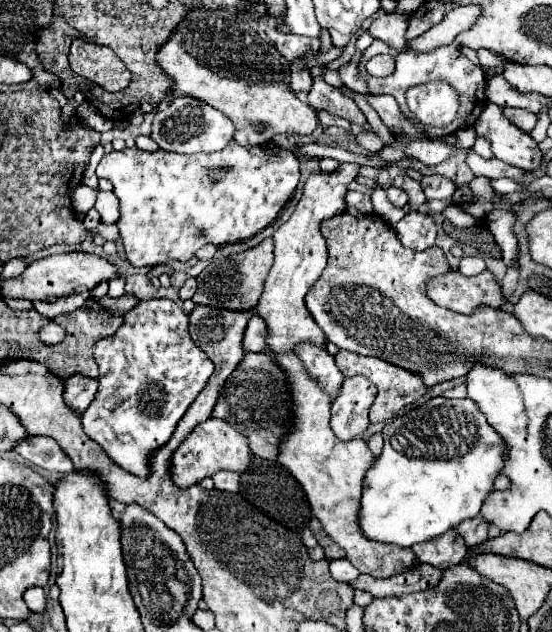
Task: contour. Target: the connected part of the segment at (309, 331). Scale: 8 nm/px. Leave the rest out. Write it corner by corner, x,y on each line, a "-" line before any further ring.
345,163
333,173
311,173
305,181
303,195
295,207
295,213
287,223
283,223
273,233
275,245
275,261
265,279
265,287
261,299
255,307
257,315
263,317
267,325
265,349
275,355
275,363
281,367
289,381
289,401
293,425
285,433
279,443
277,463
283,465
303,487
307,501
311,505
313,515
321,521
327,535
347,553
347,559
367,575
375,579
387,579
397,573
403,573
409,565
415,563
415,553
407,547
387,545
387,543
369,543
359,527
357,527
357,511
361,499
361,487
365,479
365,471
373,461
373,453
369,451
363,439
339,441
329,425
331,419
331,399
329,393
309,375
305,365
295,353
295,347
301,343
313,343
317,347
325,347
325,335
311,317
305,295
319,279
327,265
327,247
321,235
319,223
337,213
343,213
345,203
345,187
357,177
359,165

